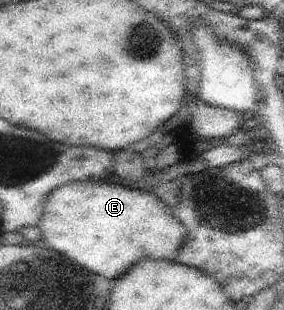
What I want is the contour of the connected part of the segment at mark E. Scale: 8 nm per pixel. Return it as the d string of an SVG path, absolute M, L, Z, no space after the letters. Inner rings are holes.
M88 181L67 183L53 191L47 199L45 211L41 215L38 228L43 233L41 244L69 257L81 267L93 271L95 275L107 280L117 281L143 259L165 259L177 262L177 253L185 245L187 229L173 211L152 192L129 189L107 181Z

